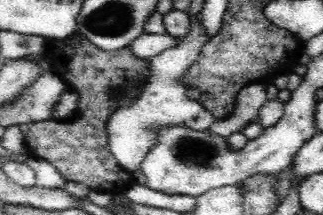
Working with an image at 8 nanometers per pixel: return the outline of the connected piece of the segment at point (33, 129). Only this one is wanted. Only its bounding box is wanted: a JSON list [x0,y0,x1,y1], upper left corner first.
[16,33,150,196]

